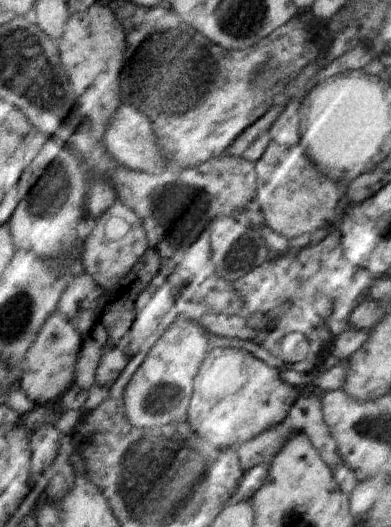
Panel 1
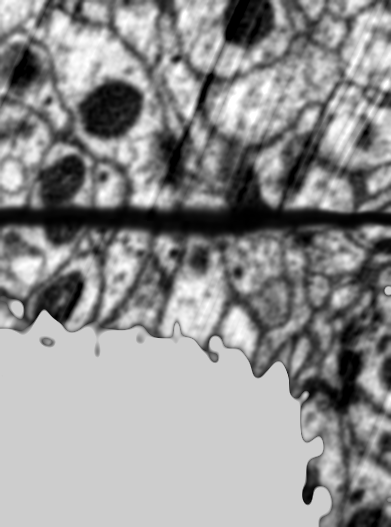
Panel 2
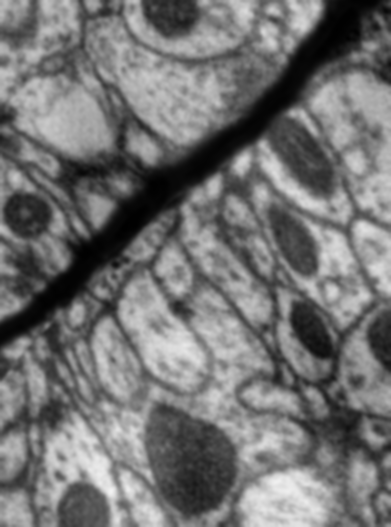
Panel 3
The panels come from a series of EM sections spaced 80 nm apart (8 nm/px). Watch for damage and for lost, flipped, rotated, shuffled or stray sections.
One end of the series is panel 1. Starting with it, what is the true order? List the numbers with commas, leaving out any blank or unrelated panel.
1, 3, 2

